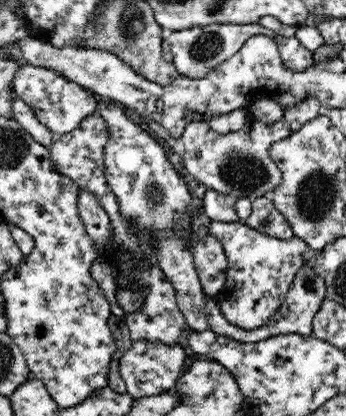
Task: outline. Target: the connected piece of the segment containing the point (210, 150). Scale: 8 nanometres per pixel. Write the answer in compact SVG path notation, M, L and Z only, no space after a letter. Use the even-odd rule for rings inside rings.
M307 97L293 106L281 108L281 120L268 124L251 117L245 129L240 128L232 133L218 133L210 127L209 122L192 121L181 135L181 141L186 146L183 156L186 171L199 181L203 189L216 190L236 198L249 198L252 201L270 196L273 189L282 183L283 178L280 168L272 159L271 145L286 139L307 121L323 112L323 107L316 97Z

